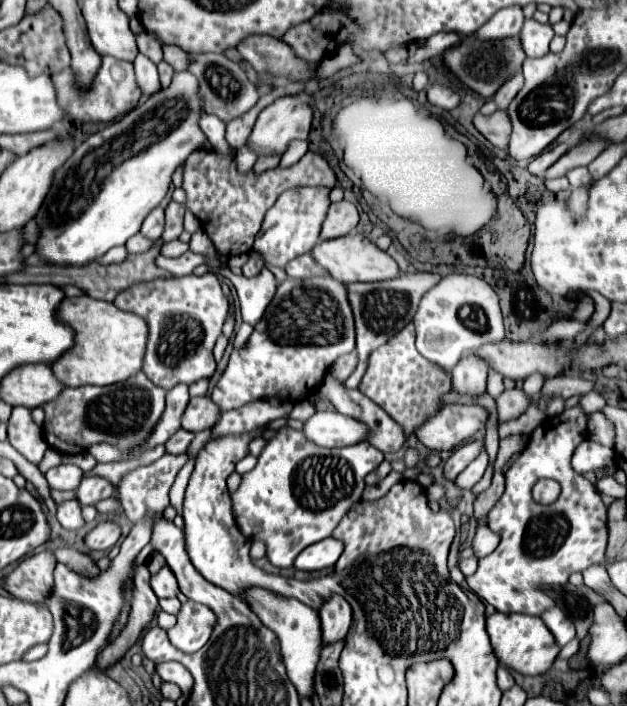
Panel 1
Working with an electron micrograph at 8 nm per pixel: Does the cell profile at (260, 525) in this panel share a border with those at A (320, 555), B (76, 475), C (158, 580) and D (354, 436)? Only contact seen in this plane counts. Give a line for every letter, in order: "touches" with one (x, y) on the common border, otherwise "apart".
A: touches (309, 546)
B: apart
C: apart
D: touches (330, 447)

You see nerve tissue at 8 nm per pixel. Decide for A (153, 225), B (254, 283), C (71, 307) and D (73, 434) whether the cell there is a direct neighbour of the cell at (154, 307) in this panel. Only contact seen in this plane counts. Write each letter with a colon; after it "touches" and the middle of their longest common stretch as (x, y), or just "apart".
A: apart
B: touches (205, 273)
C: touches (146, 327)
D: touches (153, 382)

